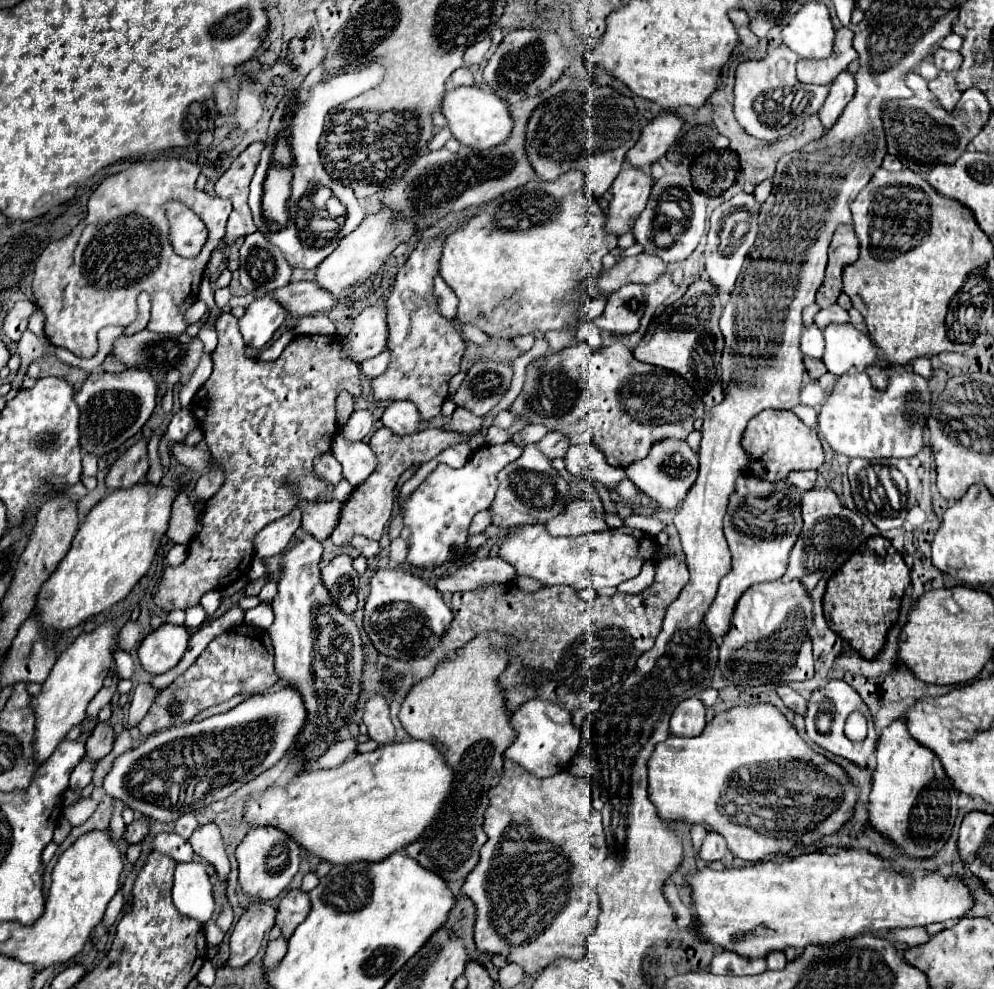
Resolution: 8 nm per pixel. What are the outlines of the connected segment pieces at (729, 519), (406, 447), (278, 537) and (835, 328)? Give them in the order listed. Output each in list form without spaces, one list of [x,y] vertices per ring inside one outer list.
[[[740,477],[724,515],[724,535],[732,551],[732,571],[720,581],[718,595],[706,613],[706,627],[712,637],[722,639],[730,631],[734,607],[744,591],[760,581],[782,579],[798,531],[780,531],[780,481]]]
[[[388,427],[378,429],[372,437],[370,437],[370,447],[372,451],[378,455],[378,467],[376,471],[360,485],[354,489],[354,493],[350,495],[350,499],[344,503],[342,507],[342,517],[340,523],[336,525],[336,529],[330,535],[330,541],[336,547],[344,547],[348,543],[348,539],[356,533],[362,533],[368,539],[380,541],[384,525],[388,523],[388,519],[392,517],[392,509],[394,509],[394,485],[398,481],[398,477],[408,471],[412,465],[422,465],[428,463],[430,459],[434,459],[440,451],[454,447],[458,443],[468,443],[468,447],[472,451],[476,451],[478,447],[482,447],[486,443],[484,433],[478,433],[474,437],[468,437],[464,433],[456,433],[456,431],[444,431],[444,429],[424,429],[418,431],[410,437],[400,437],[394,435]]]
[[[294,509],[290,515],[266,525],[258,533],[258,537],[254,541],[256,557],[266,559],[266,557],[282,553],[286,549],[286,545],[290,543],[290,539],[294,537],[294,533],[300,527],[300,523],[302,523],[302,511]]]
[[[850,323],[828,325],[824,329],[824,337],[826,351],[822,361],[836,377],[844,375],[852,365],[866,369],[876,361],[876,345],[872,343],[870,335]]]

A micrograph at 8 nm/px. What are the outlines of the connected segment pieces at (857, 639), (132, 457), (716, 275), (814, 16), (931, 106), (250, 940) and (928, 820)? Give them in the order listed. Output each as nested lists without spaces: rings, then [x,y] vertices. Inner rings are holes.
[[[872,537],[866,543],[866,547],[856,551],[838,569],[838,573],[828,581],[826,595],[824,595],[824,615],[826,615],[826,621],[828,621],[830,629],[836,635],[840,635],[842,639],[846,639],[862,657],[876,659],[882,653],[884,645],[886,645],[888,631],[892,629],[894,621],[898,621],[900,603],[902,603],[902,597],[904,597],[906,585],[910,585],[910,569],[906,567],[902,555],[890,545],[890,541],[886,541],[882,537]]]
[[[138,441],[122,457],[118,457],[116,463],[110,467],[106,485],[110,489],[132,487],[138,481],[142,481],[142,477],[146,477],[148,467],[150,467],[150,459],[146,451],[146,441]]]
[[[738,193],[730,201],[714,209],[710,217],[710,231],[708,231],[706,251],[704,251],[706,271],[708,271],[710,281],[714,281],[714,285],[722,293],[728,293],[734,289],[734,283],[748,255],[748,249],[754,245],[756,235],[758,235],[758,215],[760,215],[760,203],[756,203],[754,195]]]
[[[822,1],[806,3],[782,31],[784,45],[788,45],[802,59],[830,57],[836,41],[836,29],[830,11]]]
[[[910,71],[906,75],[906,85],[914,91],[914,97],[886,105],[884,125],[888,153],[900,157],[902,161],[914,161],[914,165],[922,171],[924,167],[932,167],[936,163],[954,163],[966,151],[966,145],[976,137],[978,131],[974,131],[960,113],[942,109],[934,93],[928,89],[928,81],[918,73]]]
[[[250,901],[238,919],[230,935],[230,959],[232,967],[246,965],[260,949],[264,933],[276,925],[278,909],[266,901]]]
[[[894,719],[888,727],[882,729],[876,753],[878,753],[878,765],[874,769],[874,783],[872,783],[870,805],[868,805],[870,823],[882,835],[886,835],[890,841],[894,841],[904,853],[908,853],[912,857],[934,855],[948,841],[954,821],[956,821],[956,813],[958,813],[958,805],[956,805],[958,793],[956,793],[950,777],[946,775],[942,761],[938,759],[938,755],[934,751],[930,751],[926,745],[918,743],[908,733],[908,725],[904,719]]]

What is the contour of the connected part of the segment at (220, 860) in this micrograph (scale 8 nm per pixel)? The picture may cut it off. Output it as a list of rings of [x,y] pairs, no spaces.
[[[206,823],[200,825],[192,837],[190,837],[192,849],[196,855],[204,857],[208,863],[212,863],[218,871],[218,875],[226,881],[228,873],[230,873],[230,863],[224,851],[224,843],[222,843],[222,833],[218,829],[216,823]]]

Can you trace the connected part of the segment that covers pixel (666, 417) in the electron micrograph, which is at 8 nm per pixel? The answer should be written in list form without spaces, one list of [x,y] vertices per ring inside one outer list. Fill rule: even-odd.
[[[620,341],[594,353],[588,353],[588,345],[584,343],[566,347],[558,353],[550,353],[544,361],[540,377],[532,371],[532,367],[528,367],[522,393],[512,403],[510,411],[526,417],[530,423],[542,423],[552,431],[566,433],[570,437],[570,443],[590,441],[592,445],[598,445],[606,453],[610,465],[618,467],[628,467],[630,463],[646,457],[646,453],[658,439],[686,439],[694,431],[692,423],[706,413],[704,401],[698,393],[694,393],[684,377],[668,369],[640,363]]]

